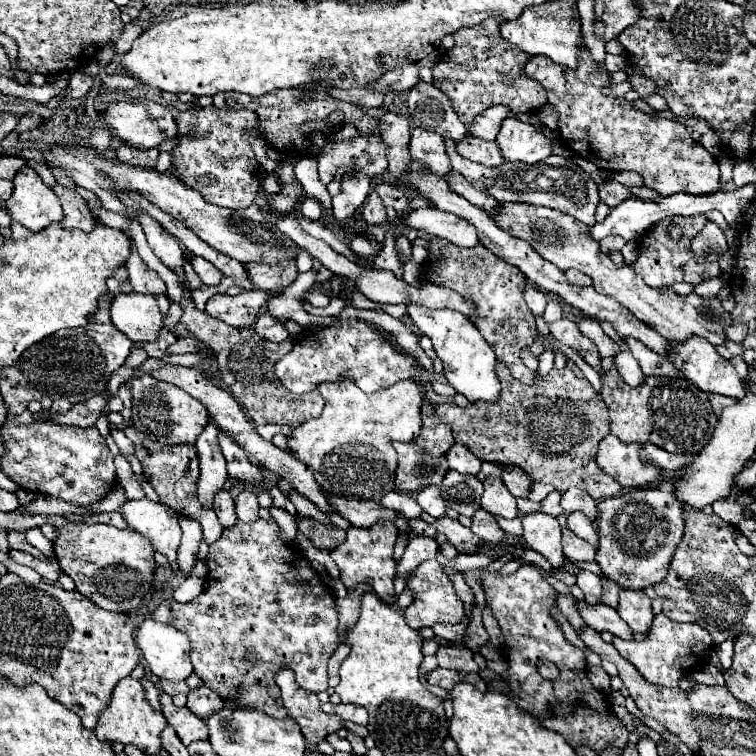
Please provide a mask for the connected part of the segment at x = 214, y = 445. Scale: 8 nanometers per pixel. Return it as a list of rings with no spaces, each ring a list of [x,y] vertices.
[[[210,417],[206,429],[196,439],[196,449],[200,457],[200,479],[198,479],[198,499],[204,507],[212,507],[212,497],[222,489],[228,479],[226,459],[218,445],[218,425]]]

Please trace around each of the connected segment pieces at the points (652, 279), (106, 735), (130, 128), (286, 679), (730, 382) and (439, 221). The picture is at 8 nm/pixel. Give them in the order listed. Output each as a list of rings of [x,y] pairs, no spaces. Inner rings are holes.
[[[696,215],[696,217],[666,217],[664,221],[658,221],[656,225],[652,225],[652,229],[648,229],[640,241],[638,241],[638,259],[632,265],[634,271],[644,279],[646,285],[650,287],[668,287],[676,281],[684,281],[690,285],[700,285],[706,279],[714,279],[720,277],[720,265],[712,263],[704,257],[698,257],[690,251],[690,243],[696,237],[696,233],[700,229],[704,229],[704,225],[708,223],[708,219],[704,215]],[[670,225],[680,225],[684,229],[684,237],[682,241],[672,241],[668,237],[668,227]]]
[[[124,677],[116,683],[114,693],[106,705],[106,709],[100,713],[98,723],[94,727],[94,733],[100,741],[120,741],[120,743],[130,743],[136,745],[140,751],[148,755],[158,755],[160,751],[160,733],[164,729],[166,721],[162,713],[156,713],[150,703],[146,701],[146,691],[140,681],[132,677]]]
[[[128,99],[128,101],[114,101],[108,105],[108,109],[104,111],[104,123],[108,129],[116,131],[116,135],[130,143],[132,147],[138,149],[150,149],[150,147],[158,147],[162,141],[166,139],[174,139],[178,135],[178,125],[172,117],[170,111],[166,111],[164,105],[148,101],[148,99]]]
[[[282,667],[274,679],[280,687],[282,703],[288,709],[288,715],[300,725],[302,735],[310,743],[318,743],[320,739],[344,727],[340,717],[328,715],[320,709],[320,699],[314,693],[300,689],[300,685],[296,685],[292,669]]]
[[[688,337],[682,343],[676,341],[668,341],[668,353],[664,355],[666,359],[674,361],[674,365],[680,369],[680,373],[692,381],[698,389],[706,391],[706,393],[720,393],[720,395],[728,395],[734,399],[742,399],[746,395],[744,383],[738,377],[736,369],[730,365],[730,361],[726,361],[724,357],[720,357],[714,349],[712,343],[704,341],[702,337]]]
[[[436,207],[416,209],[416,211],[406,215],[404,223],[412,229],[422,229],[430,235],[444,237],[444,239],[448,239],[450,243],[454,243],[458,247],[476,247],[480,243],[476,227],[472,227],[462,217],[440,211]]]

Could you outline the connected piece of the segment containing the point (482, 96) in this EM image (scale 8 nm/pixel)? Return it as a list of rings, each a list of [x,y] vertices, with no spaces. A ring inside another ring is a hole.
[[[484,19],[476,27],[460,29],[454,39],[454,47],[440,55],[438,63],[432,69],[434,85],[448,93],[454,111],[460,121],[470,131],[472,119],[484,109],[495,105],[504,105],[513,113],[529,113],[540,109],[546,103],[546,89],[524,75],[522,67],[528,61],[528,55],[516,45],[504,41],[498,31],[498,19]]]

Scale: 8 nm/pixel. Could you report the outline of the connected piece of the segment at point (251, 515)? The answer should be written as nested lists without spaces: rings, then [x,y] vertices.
[[[240,491],[236,497],[236,515],[240,521],[254,521],[258,517],[258,501],[252,491]]]

